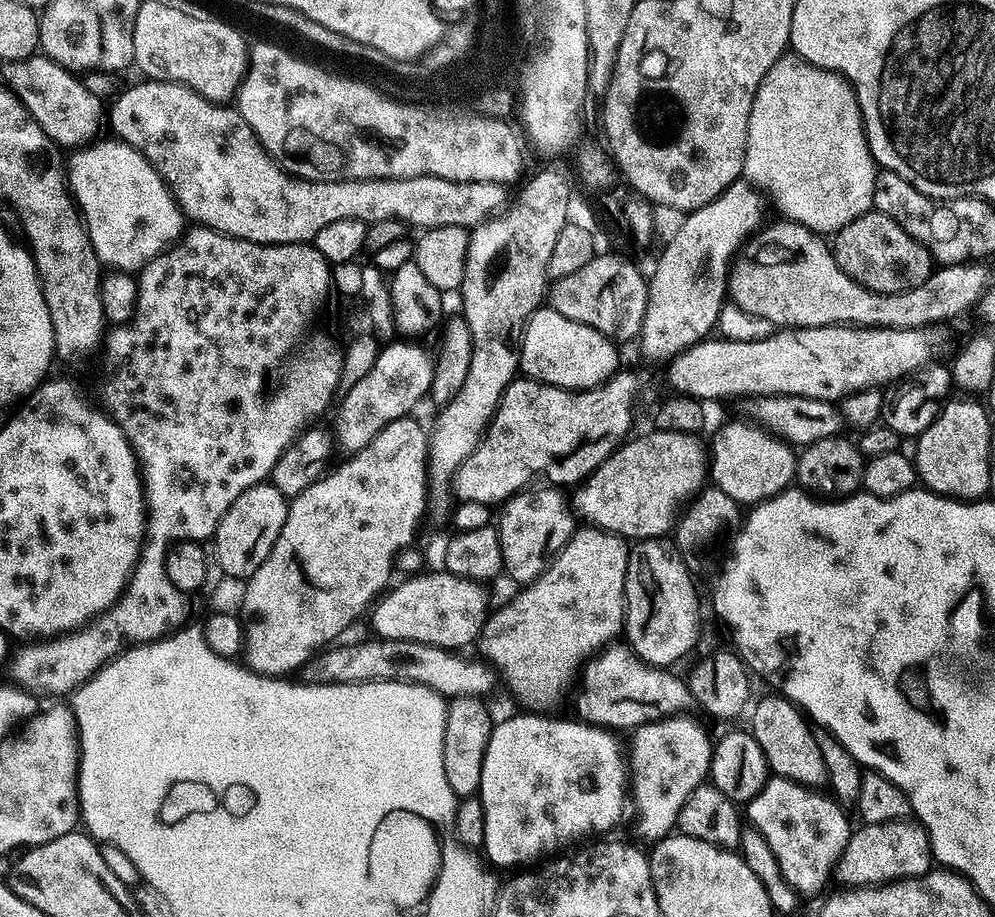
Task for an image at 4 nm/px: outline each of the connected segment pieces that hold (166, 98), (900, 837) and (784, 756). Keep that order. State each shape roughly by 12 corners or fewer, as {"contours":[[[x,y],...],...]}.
{"contours":[[[144,78],[111,101],[189,221],[306,244],[338,218],[471,230],[504,184],[295,178],[235,107]],[[911,819],[859,825],[834,869],[848,888],[915,880],[933,867]],[[779,694],[757,699],[750,731],[769,769],[823,785],[813,725]]]}

